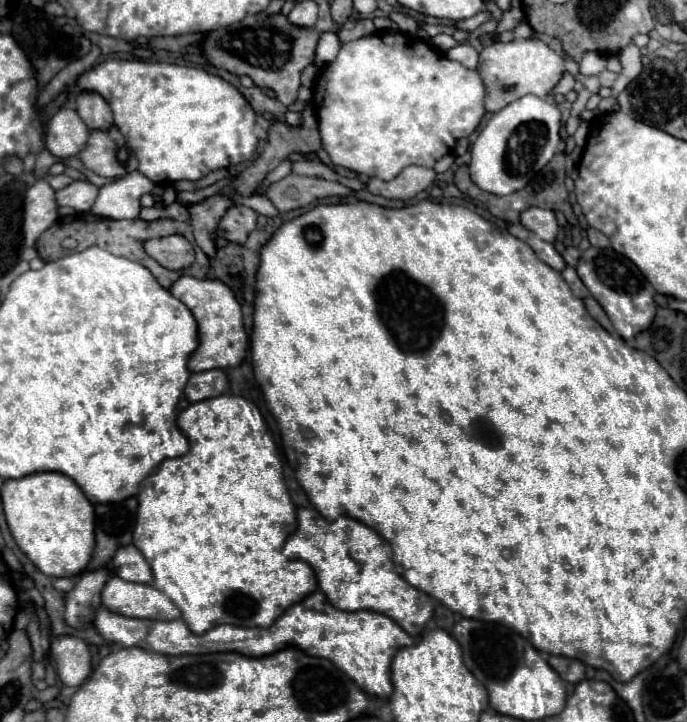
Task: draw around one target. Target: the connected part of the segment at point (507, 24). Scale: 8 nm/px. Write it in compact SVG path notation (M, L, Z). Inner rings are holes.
M511 7L507 11L503 11L503 17L499 19L499 25L497 25L497 33L503 33L503 31L513 31L519 23L525 21L525 15L521 11L521 7Z

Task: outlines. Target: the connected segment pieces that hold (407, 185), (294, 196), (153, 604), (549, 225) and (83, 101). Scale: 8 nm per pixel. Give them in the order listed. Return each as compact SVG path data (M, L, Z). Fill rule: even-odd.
M405 167L395 179L381 181L381 179L369 179L367 189L373 195L383 195L387 199L413 199L417 193L425 191L435 181L435 171L427 167Z
M291 173L285 179L271 183L271 187L263 191L263 195L269 197L279 211L291 211L291 209L305 207L315 199L333 197L333 195L347 197L347 195L353 195L353 191L343 187L341 183Z
M115 575L105 583L101 597L103 605L109 611L125 617L159 619L159 621L171 621L181 617L181 611L155 587L129 583Z
M529 207L527 211L521 213L521 223L533 231L539 239L553 243L557 237L557 219L551 209L541 209L541 207Z
M81 93L75 97L75 109L89 129L109 129L113 125L113 113L107 101L97 93Z

